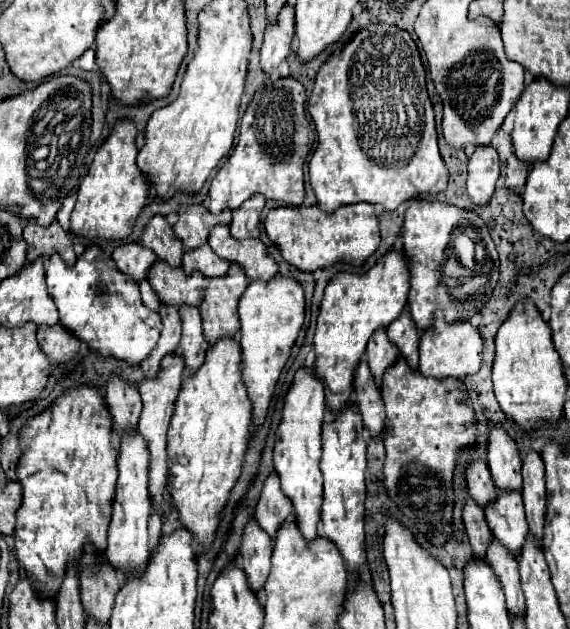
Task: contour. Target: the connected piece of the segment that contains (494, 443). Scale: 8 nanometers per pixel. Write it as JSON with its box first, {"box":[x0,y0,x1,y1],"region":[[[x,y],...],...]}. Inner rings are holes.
{"box":[486,423,520,489],"region":[[[488,423],[488,443],[486,443],[486,461],[492,473],[496,487],[520,489],[520,453],[516,441],[500,427],[500,423]]]}

